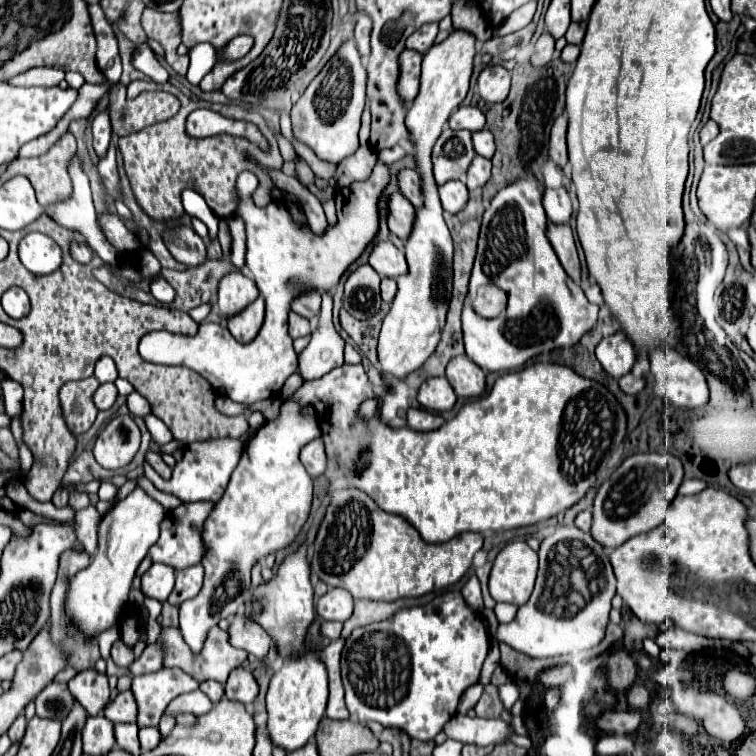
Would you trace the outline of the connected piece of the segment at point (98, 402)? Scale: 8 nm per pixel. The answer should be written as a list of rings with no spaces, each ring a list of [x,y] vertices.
[[[101,384],[93,396],[93,402],[99,410],[109,410],[117,400],[117,388],[115,384]]]

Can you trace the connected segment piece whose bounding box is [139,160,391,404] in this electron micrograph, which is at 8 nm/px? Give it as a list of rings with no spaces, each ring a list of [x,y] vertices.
[[[377,160],[369,180],[337,188],[337,222],[329,224],[323,234],[315,234],[309,224],[295,224],[295,220],[291,220],[291,212],[287,212],[287,204],[283,204],[283,200],[257,208],[251,202],[251,193],[258,187],[259,180],[249,170],[241,172],[237,178],[237,192],[241,198],[237,214],[245,220],[247,228],[245,266],[267,306],[263,328],[249,344],[237,342],[223,324],[201,322],[195,336],[155,330],[141,338],[139,354],[147,362],[191,368],[199,372],[219,396],[225,394],[235,402],[255,404],[267,398],[279,398],[285,380],[297,372],[297,354],[293,350],[293,340],[287,334],[291,300],[301,292],[311,290],[319,290],[319,294],[335,292],[343,272],[365,252],[379,232],[379,200],[389,180],[389,164]]]

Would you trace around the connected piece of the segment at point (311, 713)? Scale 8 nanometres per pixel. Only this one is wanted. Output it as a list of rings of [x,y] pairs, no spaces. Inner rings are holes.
[[[303,654],[299,660],[283,660],[283,666],[273,674],[269,692],[267,692],[267,730],[273,746],[293,752],[307,744],[319,726],[319,720],[325,716],[327,706],[327,670],[321,664],[317,654]]]

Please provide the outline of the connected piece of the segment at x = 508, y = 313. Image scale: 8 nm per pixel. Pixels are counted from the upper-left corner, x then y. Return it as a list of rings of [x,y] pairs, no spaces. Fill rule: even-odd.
[[[531,172],[519,176],[515,184],[501,188],[483,214],[477,258],[461,318],[465,352],[487,372],[517,370],[543,352],[569,348],[597,324],[599,306],[589,304],[583,290],[577,290],[579,296],[571,292],[567,274],[545,232],[547,216],[543,210],[543,184],[537,176],[531,176]],[[485,284],[495,284],[505,290],[507,308],[503,316],[483,318],[473,310],[477,288]]]

